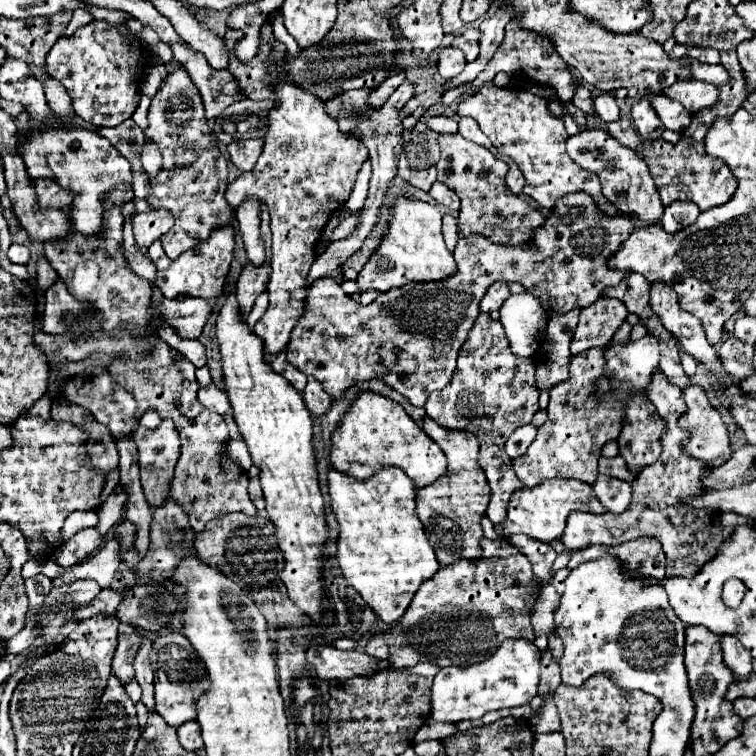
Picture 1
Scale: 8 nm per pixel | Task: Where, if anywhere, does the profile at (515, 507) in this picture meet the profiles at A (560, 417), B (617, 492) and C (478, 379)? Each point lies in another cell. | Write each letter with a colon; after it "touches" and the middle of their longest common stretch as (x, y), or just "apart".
A: touches (559, 477)
B: touches (598, 499)
C: touches (507, 505)

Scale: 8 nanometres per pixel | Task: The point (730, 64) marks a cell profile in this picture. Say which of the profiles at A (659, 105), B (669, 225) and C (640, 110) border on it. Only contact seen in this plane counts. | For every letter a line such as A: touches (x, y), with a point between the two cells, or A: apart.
A: touches (688, 125)
B: touches (685, 200)
C: touches (639, 135)

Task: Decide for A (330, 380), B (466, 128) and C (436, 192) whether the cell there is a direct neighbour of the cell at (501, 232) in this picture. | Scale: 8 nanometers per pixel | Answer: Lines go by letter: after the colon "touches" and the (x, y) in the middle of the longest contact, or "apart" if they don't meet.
A: touches (502, 243)
B: touches (477, 143)
C: touches (453, 191)

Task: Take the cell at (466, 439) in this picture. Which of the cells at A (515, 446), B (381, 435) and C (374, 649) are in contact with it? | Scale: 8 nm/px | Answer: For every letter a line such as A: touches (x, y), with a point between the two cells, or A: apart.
A: apart
B: touches (440, 450)
C: touches (467, 558)

